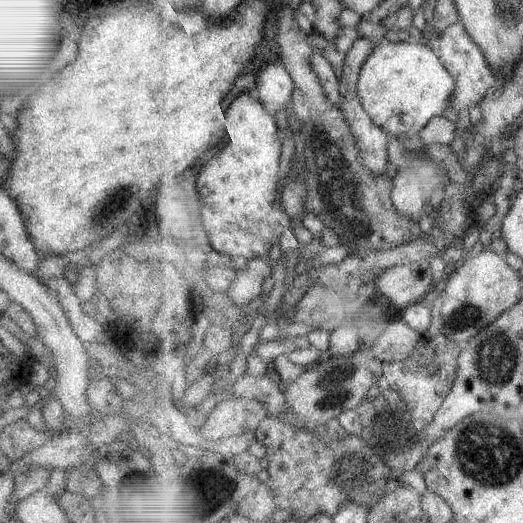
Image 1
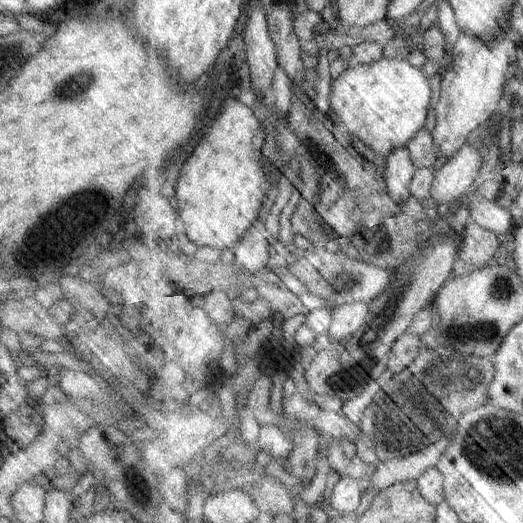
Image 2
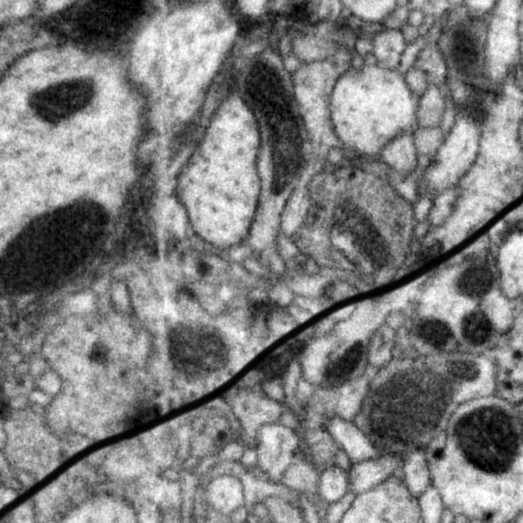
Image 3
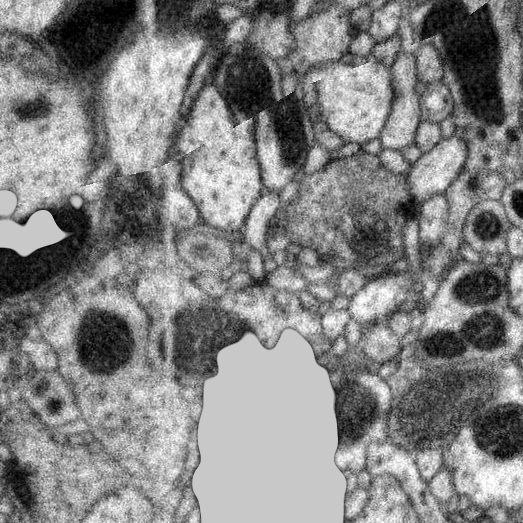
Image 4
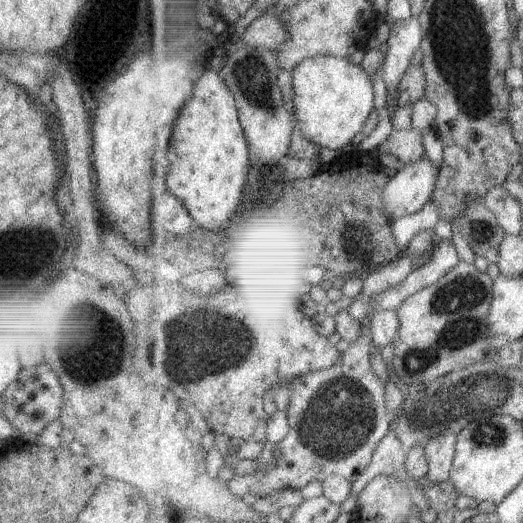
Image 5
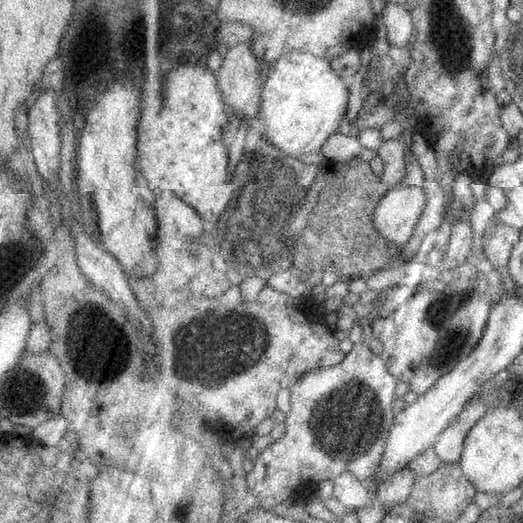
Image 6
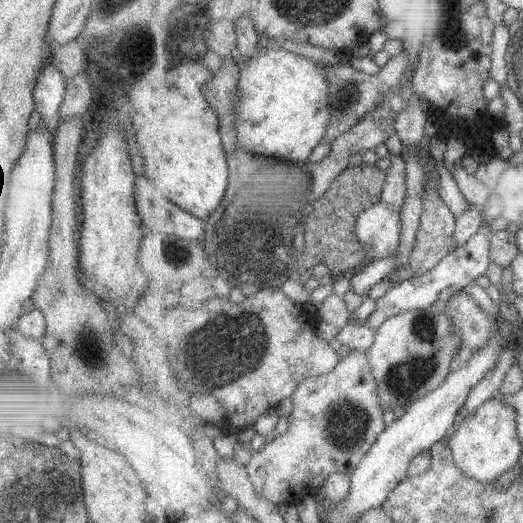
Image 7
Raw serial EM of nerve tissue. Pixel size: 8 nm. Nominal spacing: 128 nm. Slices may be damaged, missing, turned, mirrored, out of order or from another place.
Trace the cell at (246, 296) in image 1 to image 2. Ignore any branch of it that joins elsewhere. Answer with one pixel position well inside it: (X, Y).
(252, 253)

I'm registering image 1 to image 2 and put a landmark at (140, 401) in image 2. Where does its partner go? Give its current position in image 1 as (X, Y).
(138, 414)

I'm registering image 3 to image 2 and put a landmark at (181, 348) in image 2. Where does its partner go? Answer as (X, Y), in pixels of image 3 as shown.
(178, 361)

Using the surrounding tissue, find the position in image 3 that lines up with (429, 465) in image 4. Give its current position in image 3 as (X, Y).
(415, 462)

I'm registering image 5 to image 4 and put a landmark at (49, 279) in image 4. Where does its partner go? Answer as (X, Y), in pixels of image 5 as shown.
(39, 283)

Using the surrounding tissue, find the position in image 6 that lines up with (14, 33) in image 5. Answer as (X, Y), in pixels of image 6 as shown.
(6, 33)

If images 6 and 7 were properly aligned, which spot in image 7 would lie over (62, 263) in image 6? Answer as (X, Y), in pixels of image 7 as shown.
(54, 263)

